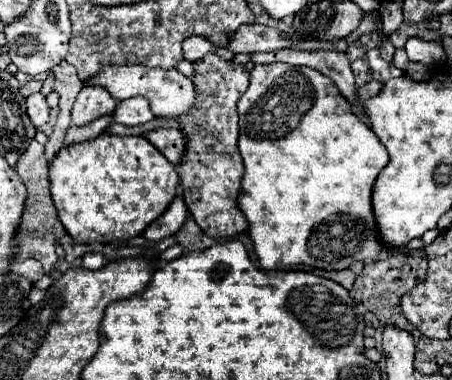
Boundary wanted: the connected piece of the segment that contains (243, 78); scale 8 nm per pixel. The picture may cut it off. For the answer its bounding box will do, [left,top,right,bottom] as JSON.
[177,55,249,239]

